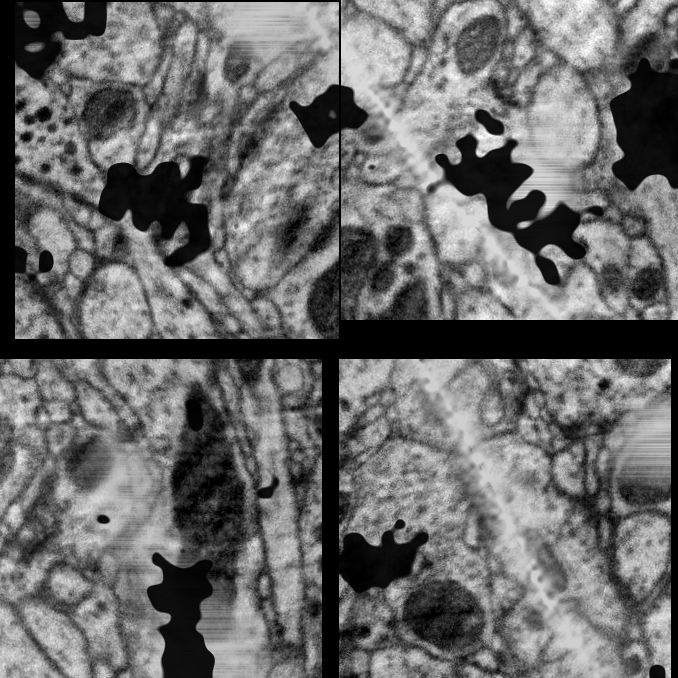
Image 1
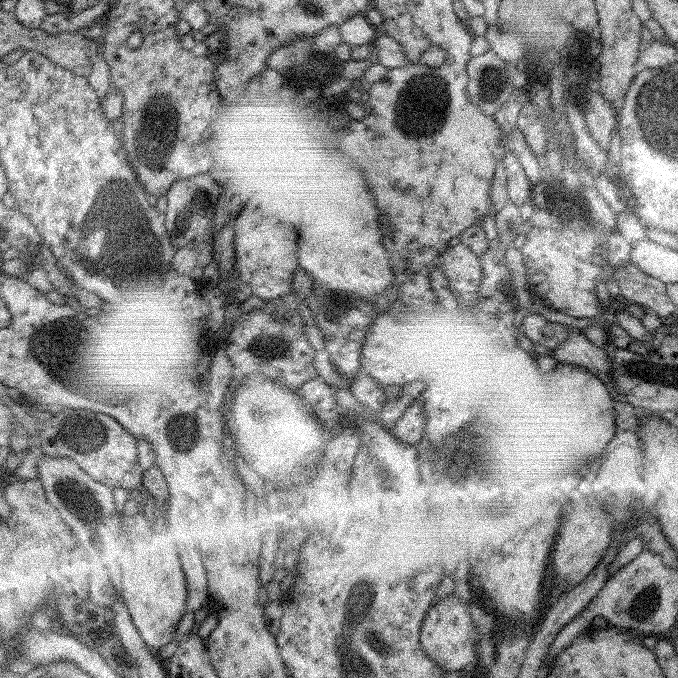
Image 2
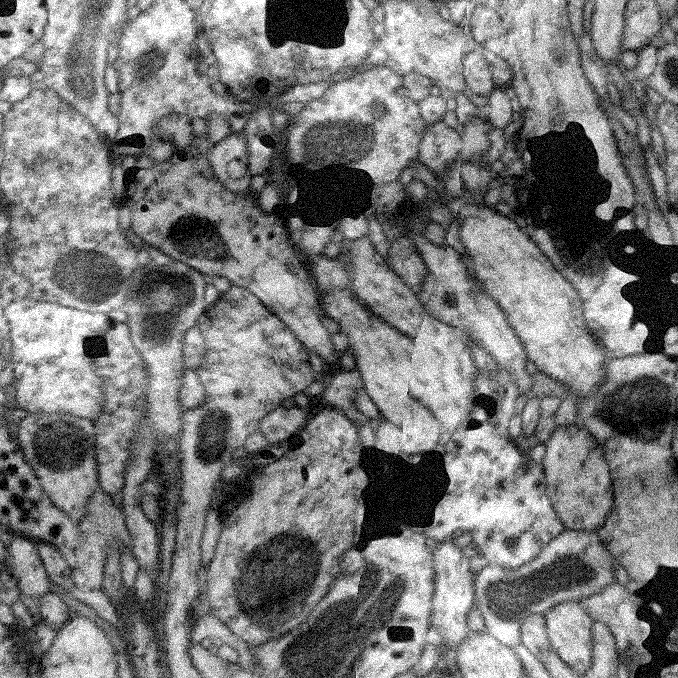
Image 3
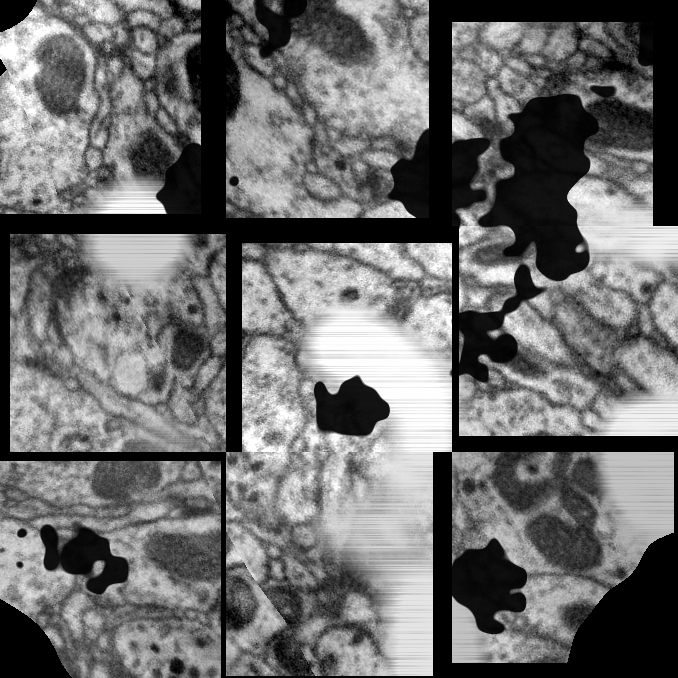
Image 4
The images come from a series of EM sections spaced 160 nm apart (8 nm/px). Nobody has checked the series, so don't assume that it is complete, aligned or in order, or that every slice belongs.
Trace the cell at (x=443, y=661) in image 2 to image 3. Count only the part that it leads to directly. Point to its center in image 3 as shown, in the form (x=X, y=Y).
(x=491, y=669)

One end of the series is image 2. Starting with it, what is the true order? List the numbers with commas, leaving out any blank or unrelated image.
2, 4, 1, 3

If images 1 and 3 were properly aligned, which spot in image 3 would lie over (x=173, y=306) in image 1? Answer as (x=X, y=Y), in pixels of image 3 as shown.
(x=151, y=652)

